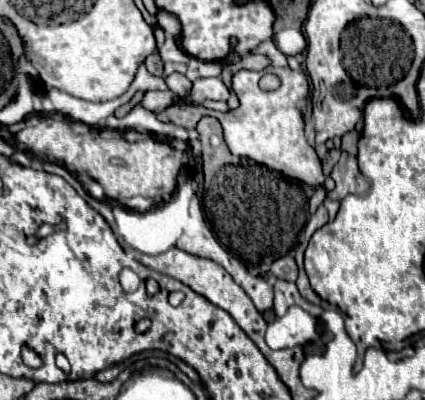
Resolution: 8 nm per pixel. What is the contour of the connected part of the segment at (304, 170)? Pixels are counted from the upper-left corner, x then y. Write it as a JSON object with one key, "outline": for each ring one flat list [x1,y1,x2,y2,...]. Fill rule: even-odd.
{"outline":[[270,66,264,72,240,70,232,78,232,86,240,94,240,108,238,110,214,112,214,110,206,110,200,104,176,102,176,104,168,106,166,110,162,110,158,114,158,118,162,122,174,122,184,128,196,128,196,124,202,116,214,116,220,120,220,124,224,128,224,138,226,138,226,144,232,154,250,158,258,164,264,164,272,170,278,170,288,178,294,178,302,184,308,184,310,188,320,186,326,180,326,176,322,172,322,162,320,162,318,154,314,152,314,148,306,140,302,112,296,102,296,94,310,94,310,84,308,84,306,74,296,72,292,68,274,68,274,66],[266,72,272,72,280,78,282,84,278,90,262,92,258,88,258,78,262,78,262,74,266,74]]}

